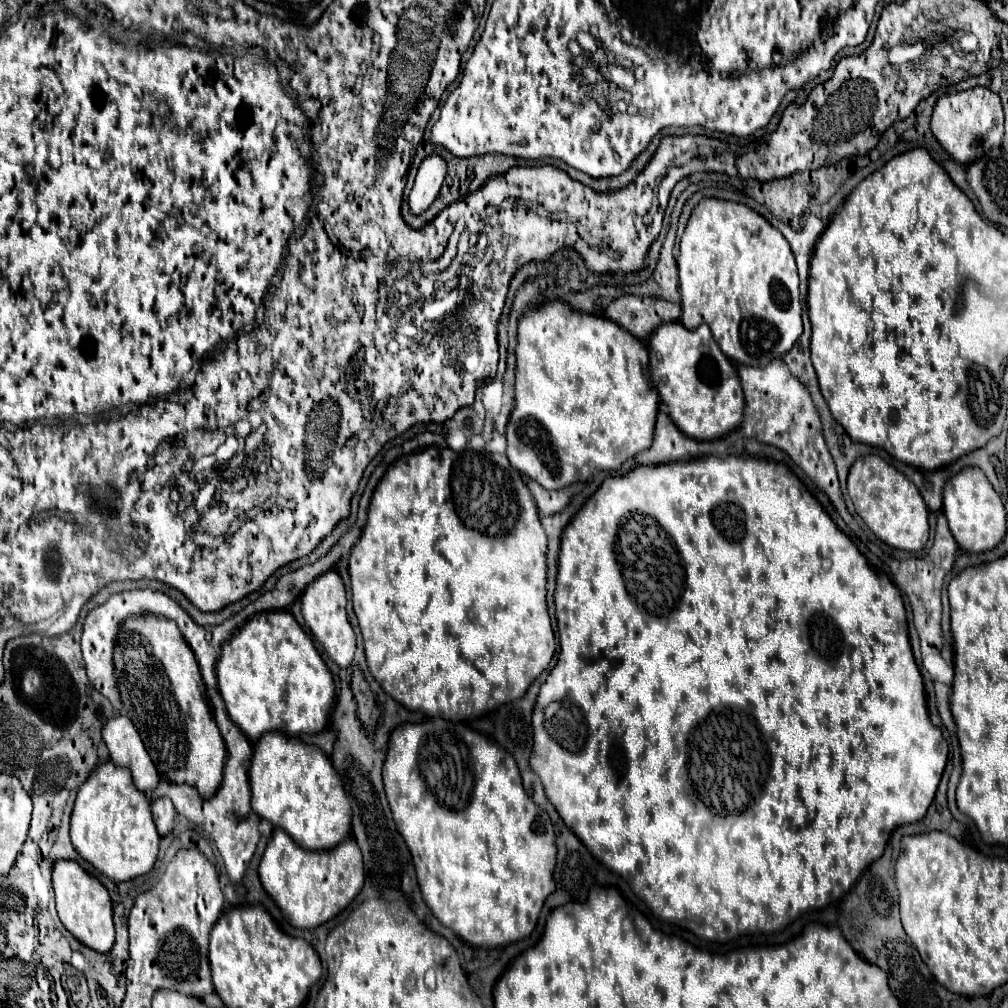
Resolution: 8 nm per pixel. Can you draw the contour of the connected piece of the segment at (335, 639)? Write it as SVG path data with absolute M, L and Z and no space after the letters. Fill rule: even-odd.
M328 570L320 578L316 578L312 584L308 584L300 602L302 602L304 622L310 628L312 636L322 644L322 648L326 650L326 654L330 656L332 662L336 662L340 668L348 668L354 658L356 636L354 636L354 630L346 616L346 588L344 588L344 582L338 576L338 572Z

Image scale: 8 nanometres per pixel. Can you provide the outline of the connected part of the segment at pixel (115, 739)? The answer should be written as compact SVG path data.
M128 716L110 718L102 728L102 738L108 746L110 760L116 766L128 768L132 772L136 788L150 796L150 792L158 786L158 772L132 720L128 720Z

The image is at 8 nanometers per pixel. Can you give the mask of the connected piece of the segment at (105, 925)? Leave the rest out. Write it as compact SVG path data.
M72 860L54 862L52 884L56 892L56 910L60 922L68 932L74 934L82 944L96 952L108 952L114 946L114 924L112 924L112 902L104 884L88 874L80 864Z

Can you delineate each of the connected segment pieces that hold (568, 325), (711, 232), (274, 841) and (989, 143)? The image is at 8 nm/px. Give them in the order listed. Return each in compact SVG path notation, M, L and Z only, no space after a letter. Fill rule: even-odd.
M540 300L540 302L532 302L526 312L520 316L518 320L518 344L516 344L516 406L510 414L510 422L508 422L508 430L506 430L506 440L508 440L508 460L510 464L520 470L522 474L526 474L528 478L536 480L540 486L548 488L548 490L558 490L564 488L572 482L578 480L588 480L588 476L594 470L616 470L620 468L628 458L636 456L638 452L650 448L652 444L652 434L654 434L654 422L656 422L656 412L658 412L658 392L652 388L648 376L644 378L644 368L648 364L648 352L646 346L636 340L630 332L624 332L624 328L620 328L618 324L612 324L612 320L608 318L600 318L594 314L584 314L574 310L568 302L564 300ZM544 448L554 450L552 452L552 460L544 462L544 458L540 456ZM558 464L558 472L554 474L554 470L550 470L550 466Z
M704 198L686 224L678 254L682 324L688 330L708 324L722 352L746 366L766 366L784 356L802 334L802 306L798 296L798 272L784 236L758 212L744 204Z
M274 828L258 872L264 890L274 898L284 918L294 928L316 928L328 922L342 912L364 886L362 852L354 836L348 836L330 850L306 850L298 846L284 830Z
M974 88L942 96L932 112L932 132L942 148L962 164L970 164L984 156L990 148L1000 148L1004 136L1004 110L998 94L988 88Z

